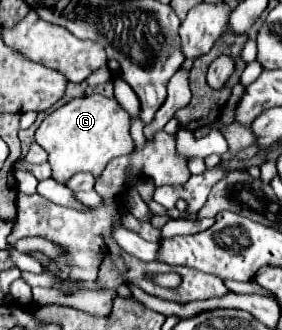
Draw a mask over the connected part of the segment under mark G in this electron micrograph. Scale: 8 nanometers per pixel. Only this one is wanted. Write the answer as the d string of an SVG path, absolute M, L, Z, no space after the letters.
M101 94L73 98L65 106L53 110L37 128L35 142L49 154L51 178L65 184L75 172L93 172L95 178L101 176L105 166L117 158L133 152L133 140L129 134L131 116L119 106L119 102Z

